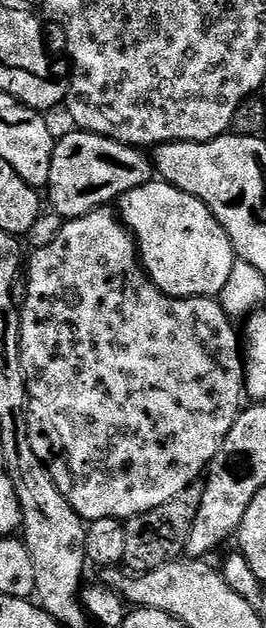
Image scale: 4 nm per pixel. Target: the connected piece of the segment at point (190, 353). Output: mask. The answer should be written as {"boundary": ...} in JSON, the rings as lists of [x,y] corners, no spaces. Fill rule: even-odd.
{"boundary":[[[114,208],[95,209],[80,217],[62,222],[63,230],[52,239],[51,245],[39,249],[31,257],[31,266],[26,266],[27,298],[21,301],[19,318],[19,354],[23,375],[27,378],[27,396],[47,416],[56,435],[63,443],[67,463],[76,477],[75,491],[69,500],[73,511],[90,523],[97,519],[130,519],[161,503],[169,503],[181,491],[196,484],[206,474],[207,466],[221,451],[229,427],[239,418],[245,405],[245,353],[241,348],[241,333],[235,330],[236,322],[223,310],[219,299],[213,297],[170,297],[151,282],[139,255],[135,234],[123,224]]]}

